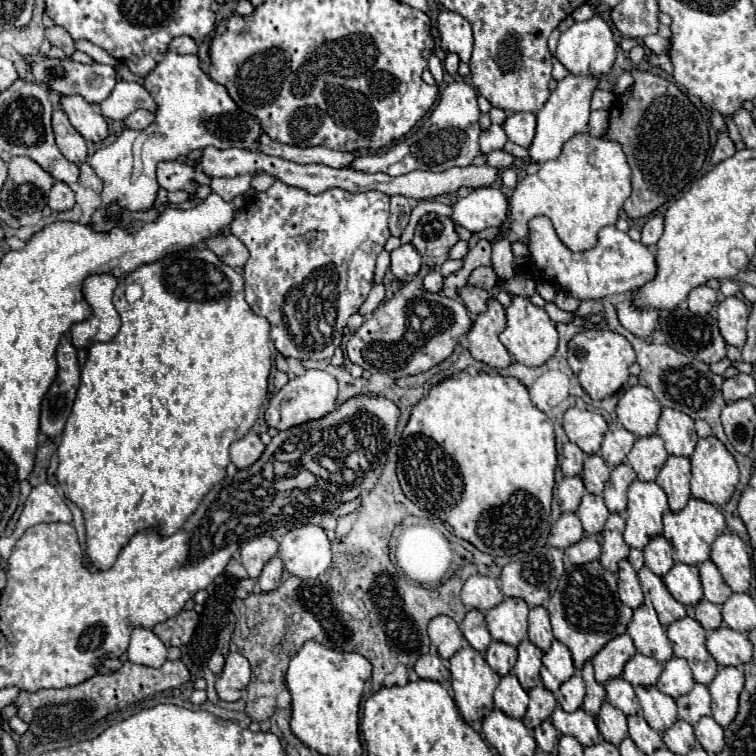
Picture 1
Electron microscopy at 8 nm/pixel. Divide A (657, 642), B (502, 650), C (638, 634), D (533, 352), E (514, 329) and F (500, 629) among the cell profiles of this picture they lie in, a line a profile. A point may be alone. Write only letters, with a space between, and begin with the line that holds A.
A C
B
D E
F

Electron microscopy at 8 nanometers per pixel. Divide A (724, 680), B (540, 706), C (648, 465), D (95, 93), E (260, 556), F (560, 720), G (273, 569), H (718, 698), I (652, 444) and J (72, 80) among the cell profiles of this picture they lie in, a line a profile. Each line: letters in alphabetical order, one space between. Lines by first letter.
A H
B
C I
D J
E
F
G

